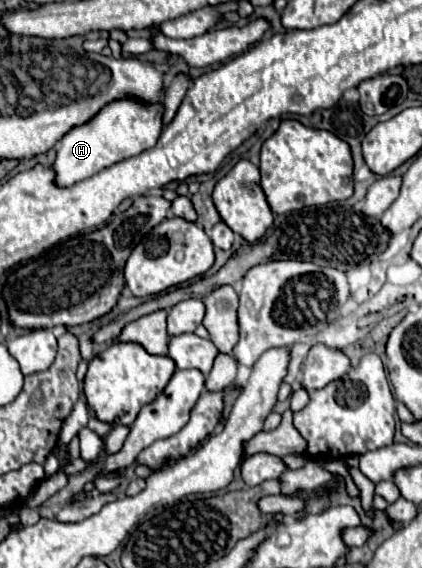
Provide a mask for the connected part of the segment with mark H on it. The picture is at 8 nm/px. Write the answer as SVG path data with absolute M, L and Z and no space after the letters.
M129 95L107 103L95 117L87 123L73 127L57 147L57 159L53 169L57 173L55 183L61 187L75 185L83 179L93 177L101 169L119 163L123 159L135 157L145 149L151 149L163 129L163 101L161 103L143 103L141 99Z

